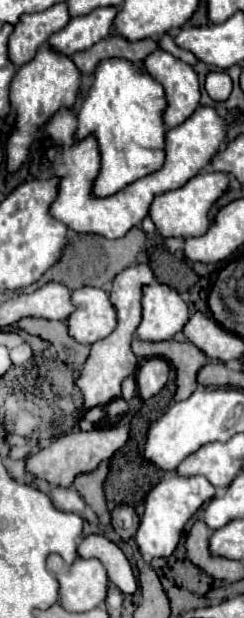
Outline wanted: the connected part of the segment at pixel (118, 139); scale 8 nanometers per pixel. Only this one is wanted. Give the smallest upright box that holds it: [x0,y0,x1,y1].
[77,60,165,196]

